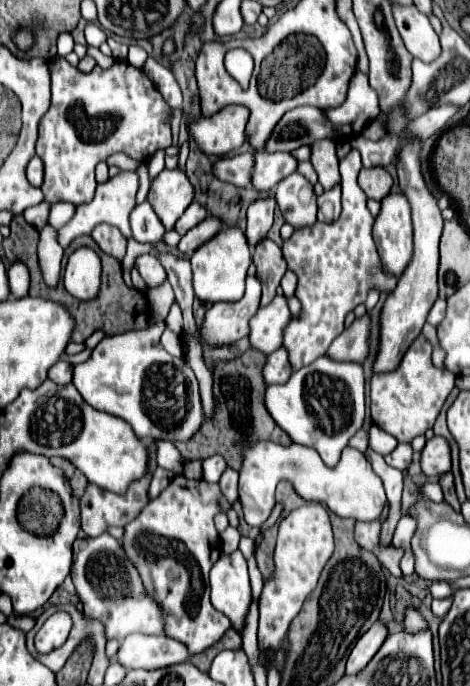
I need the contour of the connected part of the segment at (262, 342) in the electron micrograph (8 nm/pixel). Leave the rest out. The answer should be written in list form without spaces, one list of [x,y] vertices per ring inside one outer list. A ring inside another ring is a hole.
[[[276,295],[268,305],[260,305],[250,321],[250,345],[264,355],[282,347],[282,331],[290,321],[290,309],[284,295]]]

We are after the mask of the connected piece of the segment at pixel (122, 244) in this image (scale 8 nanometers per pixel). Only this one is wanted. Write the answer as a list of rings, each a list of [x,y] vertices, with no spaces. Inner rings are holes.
[[[101,224],[94,228],[91,237],[103,252],[120,262],[123,260],[126,254],[127,239],[122,237],[122,233],[116,227]]]

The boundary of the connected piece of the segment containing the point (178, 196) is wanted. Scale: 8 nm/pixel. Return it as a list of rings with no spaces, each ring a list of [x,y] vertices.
[[[180,169],[160,171],[148,191],[148,203],[166,229],[172,229],[184,209],[194,201],[194,189]]]

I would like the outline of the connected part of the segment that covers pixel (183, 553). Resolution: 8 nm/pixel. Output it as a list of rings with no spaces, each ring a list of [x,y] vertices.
[[[176,475],[168,483],[168,487],[124,527],[124,537],[120,541],[126,557],[132,561],[132,565],[136,565],[140,573],[144,589],[164,613],[164,635],[182,641],[190,649],[190,653],[202,653],[204,649],[212,647],[232,627],[228,617],[224,617],[210,605],[208,597],[208,571],[220,555],[220,535],[214,527],[214,515],[220,511],[226,513],[228,509],[230,503],[220,493],[218,483],[190,481],[184,475]]]

